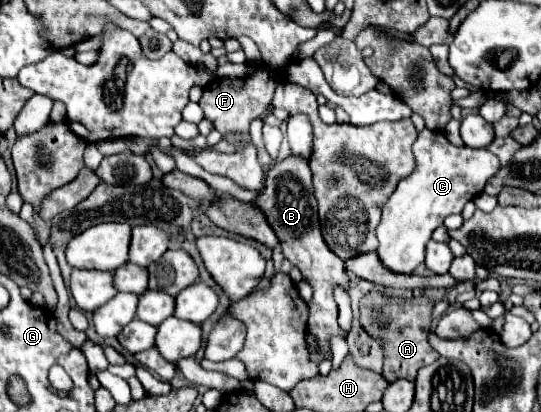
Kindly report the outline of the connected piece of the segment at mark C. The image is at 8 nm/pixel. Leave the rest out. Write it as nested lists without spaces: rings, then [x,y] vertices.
[[[424,129],[414,143],[416,171],[402,179],[382,207],[382,221],[376,229],[380,241],[376,253],[380,263],[392,273],[410,275],[424,263],[424,249],[436,227],[444,223],[448,215],[462,213],[462,207],[482,193],[486,181],[500,169],[500,161],[488,149],[470,149],[452,145],[444,133]]]

